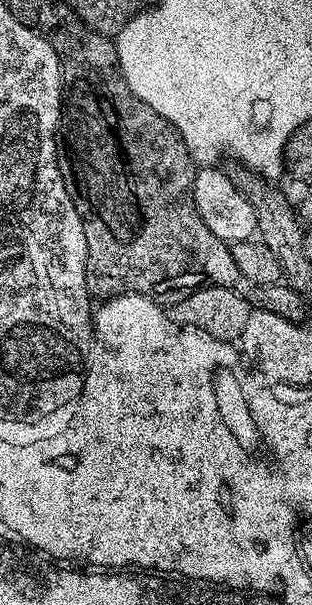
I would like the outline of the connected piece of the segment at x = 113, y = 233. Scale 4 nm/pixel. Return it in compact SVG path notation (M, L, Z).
M70 16L70 32L66 32L66 36L70 36L70 40L62 40L62 46L58 48L68 48L80 46L80 86L78 82L74 82L72 90L68 93L68 98L62 101L62 118L60 121L60 140L64 145L64 151L61 153L60 167L62 176L66 179L66 189L70 191L72 202L76 206L76 210L82 219L84 226L84 238L86 239L86 289L90 291L91 297L109 298L111 296L122 296L125 292L138 292L141 296L150 296L158 294L154 292L166 292L169 288L186 288L182 290L193 290L196 288L227 288L228 290L238 289L243 295L250 298L251 309L260 312L273 312L280 314L286 318L292 306L295 303L296 292L293 287L289 289L283 288L256 288L252 281L249 281L244 274L240 274L240 266L236 266L236 258L232 258L230 253L230 244L225 240L216 238L216 234L212 234L212 230L208 230L208 226L204 226L204 220L200 218L198 207L194 201L194 174L196 165L194 159L190 157L190 151L184 146L184 142L178 136L178 131L168 123L164 118L160 118L160 114L156 114L156 110L152 110L152 106L148 106L140 98L136 98L136 94L132 94L132 90L126 85L126 80L122 76L122 71L118 69L118 49L115 41L109 36L101 36L98 32L91 32L88 28L79 28L74 23L74 18Z

